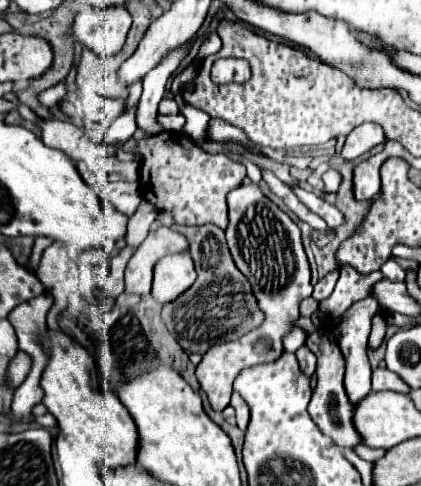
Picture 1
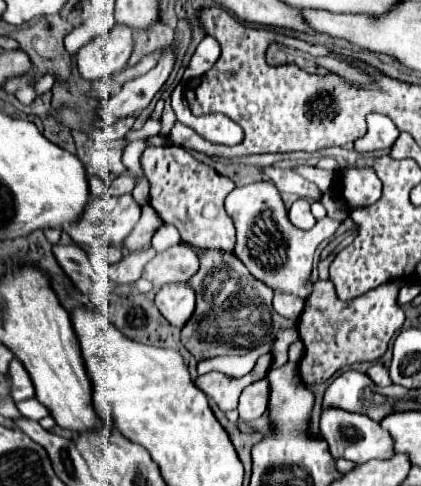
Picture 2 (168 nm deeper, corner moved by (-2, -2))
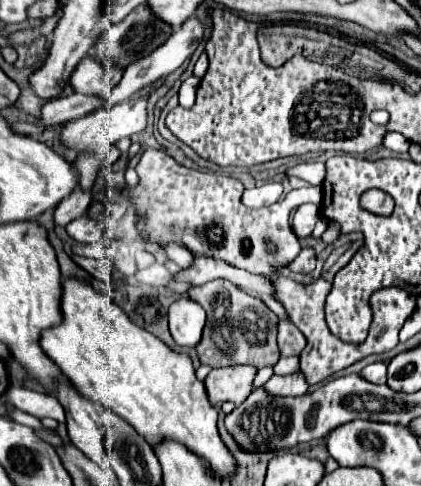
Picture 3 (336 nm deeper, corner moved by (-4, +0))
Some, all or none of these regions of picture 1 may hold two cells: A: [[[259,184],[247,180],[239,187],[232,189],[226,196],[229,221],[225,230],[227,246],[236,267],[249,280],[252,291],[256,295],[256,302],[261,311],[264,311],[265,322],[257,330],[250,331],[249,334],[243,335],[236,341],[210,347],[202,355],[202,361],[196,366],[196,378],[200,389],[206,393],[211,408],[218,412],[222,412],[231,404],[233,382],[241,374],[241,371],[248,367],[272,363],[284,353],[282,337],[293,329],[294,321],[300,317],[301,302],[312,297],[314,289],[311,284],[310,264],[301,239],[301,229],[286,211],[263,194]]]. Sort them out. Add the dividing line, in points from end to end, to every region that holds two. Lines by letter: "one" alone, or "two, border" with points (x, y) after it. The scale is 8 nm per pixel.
A: one

